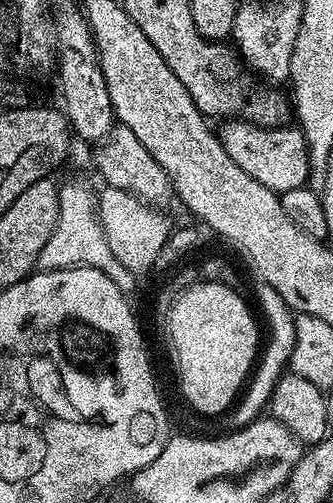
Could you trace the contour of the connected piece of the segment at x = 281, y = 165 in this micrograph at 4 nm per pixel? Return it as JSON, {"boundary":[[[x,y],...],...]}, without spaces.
{"boundary":[[[230,119],[220,129],[220,140],[224,151],[247,175],[252,175],[256,183],[264,183],[273,193],[281,195],[296,187],[306,185],[306,176],[310,174],[310,156],[301,129],[297,127],[263,127],[245,119]]]}

